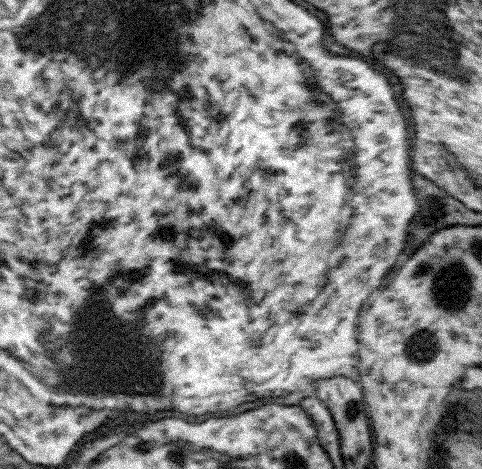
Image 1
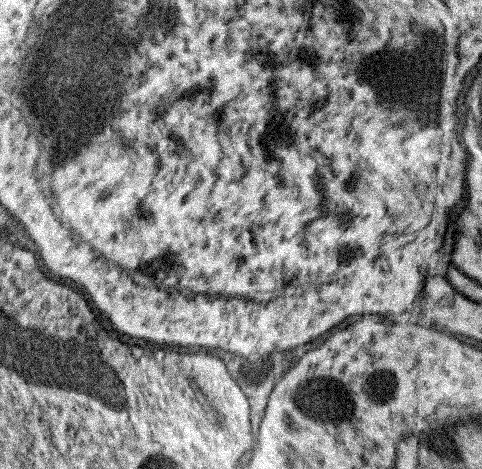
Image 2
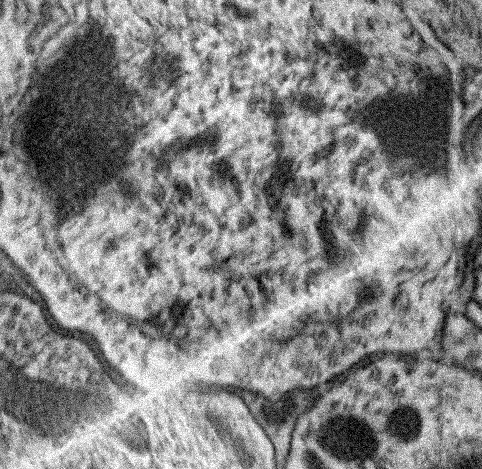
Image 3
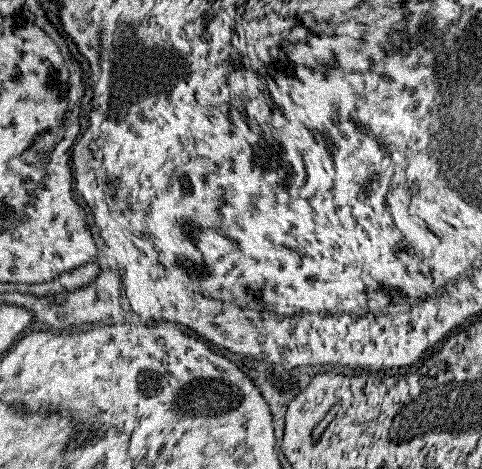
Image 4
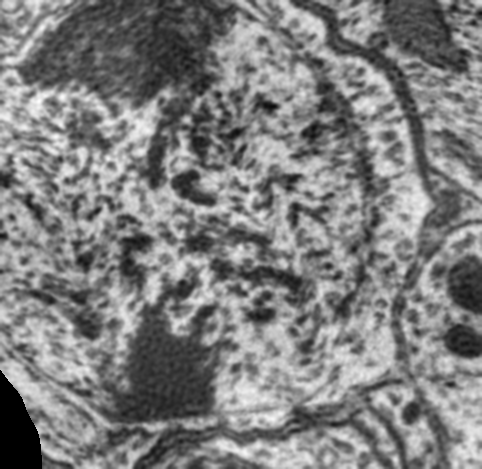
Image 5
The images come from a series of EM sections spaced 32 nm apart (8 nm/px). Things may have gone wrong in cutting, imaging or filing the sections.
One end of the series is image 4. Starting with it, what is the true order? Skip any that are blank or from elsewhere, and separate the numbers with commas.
4, 2, 3, 5, 1

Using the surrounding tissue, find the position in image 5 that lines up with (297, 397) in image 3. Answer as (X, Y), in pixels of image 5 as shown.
(430, 233)

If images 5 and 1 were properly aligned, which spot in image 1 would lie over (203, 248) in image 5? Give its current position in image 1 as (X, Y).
(168, 239)

